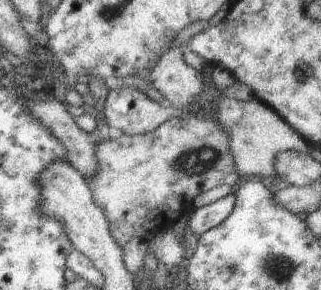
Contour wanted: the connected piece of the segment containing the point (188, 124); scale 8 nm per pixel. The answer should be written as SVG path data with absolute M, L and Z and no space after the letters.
M184 114L164 121L158 128L145 135L121 135L115 139L104 139L95 144L97 167L86 184L94 194L94 202L104 211L114 242L122 248L133 238L150 242L158 232L173 227L169 222L174 206L185 207L201 192L220 185L232 186L238 178L237 168L229 150L229 134L213 118L198 114Z

